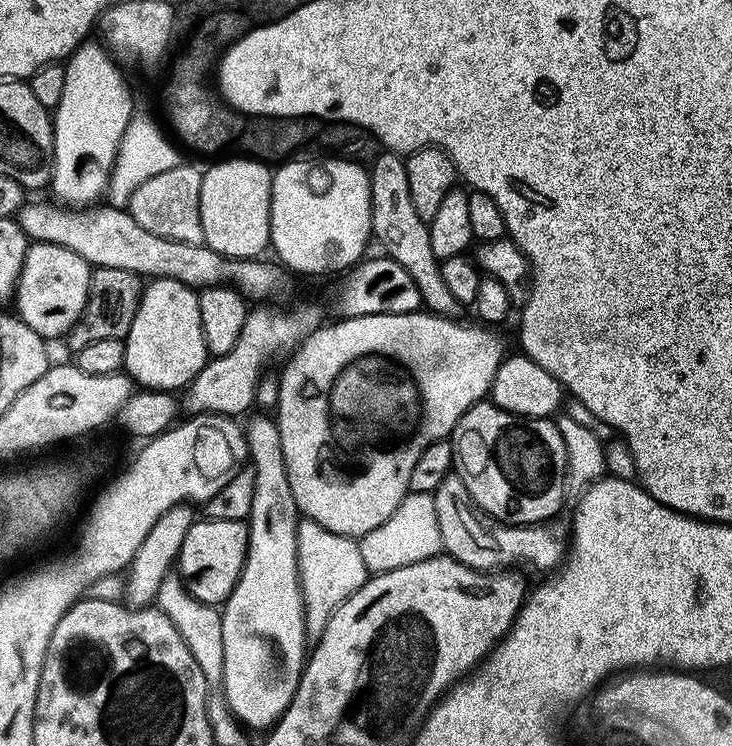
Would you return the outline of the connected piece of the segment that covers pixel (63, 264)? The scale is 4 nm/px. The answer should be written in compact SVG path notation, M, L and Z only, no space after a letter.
M32 242L20 271L20 281L16 283L15 311L30 330L34 330L45 341L53 342L67 337L68 331L84 313L90 294L90 278L93 265L87 264L74 250L66 250L57 244Z

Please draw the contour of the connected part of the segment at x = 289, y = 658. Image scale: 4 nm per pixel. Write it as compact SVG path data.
M256 414L249 424L243 425L244 437L248 443L248 459L250 467L254 470L256 477L253 486L253 502L250 519L248 525L248 553L246 554L246 562L242 574L238 578L238 582L232 587L232 593L223 601L220 621L222 622L222 654L224 655L224 666L222 669L222 685L224 684L223 703L227 704L229 713L245 729L264 728L268 730L275 725L276 721L284 715L284 711L290 706L290 702L296 693L296 687L300 681L300 673L304 670L306 663L306 648L304 652L304 640L306 641L306 629L304 626L304 593L300 590L300 571L298 570L298 558L296 557L296 526L298 523L298 513L296 511L296 503L294 502L294 494L290 490L290 482L286 474L286 458L282 454L282 438L280 437L279 423L271 415Z

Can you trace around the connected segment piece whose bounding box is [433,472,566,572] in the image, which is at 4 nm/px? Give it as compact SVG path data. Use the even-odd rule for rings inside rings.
M448 473L433 492L434 510L443 551L454 559L480 571L495 571L522 562L545 572L557 569L566 554L566 546L543 525L506 525L500 521L483 519L478 530L470 526L474 510L469 491L459 473Z

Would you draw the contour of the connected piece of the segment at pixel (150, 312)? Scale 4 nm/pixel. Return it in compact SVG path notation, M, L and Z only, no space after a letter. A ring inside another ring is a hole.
M170 278L149 279L144 285L138 314L134 314L134 326L130 326L123 342L123 371L131 376L141 389L170 393L175 393L176 388L187 389L193 378L204 369L210 359L208 347L202 334L202 314L200 313L200 297L197 289L188 288L182 282Z

